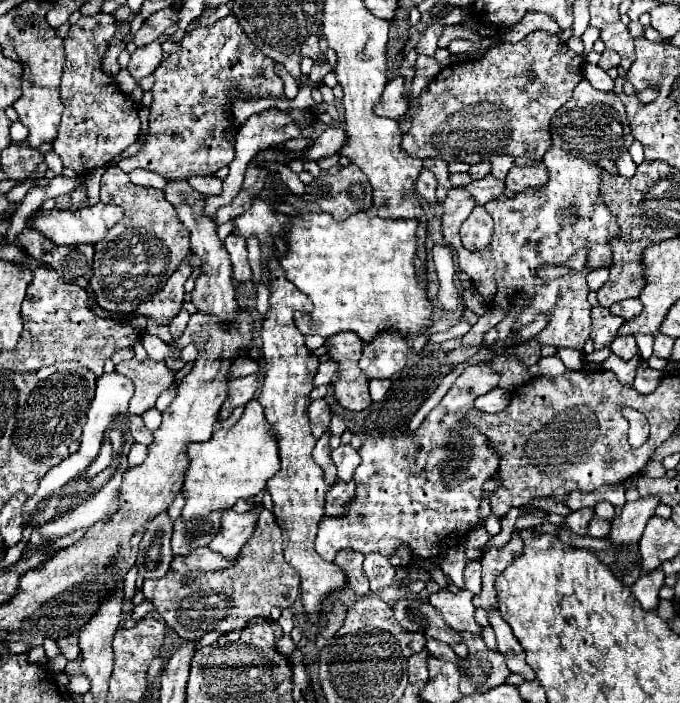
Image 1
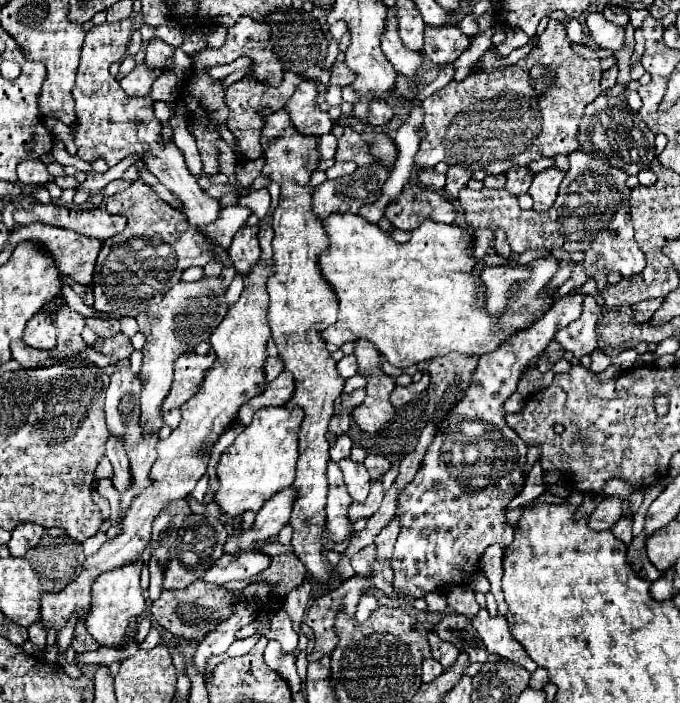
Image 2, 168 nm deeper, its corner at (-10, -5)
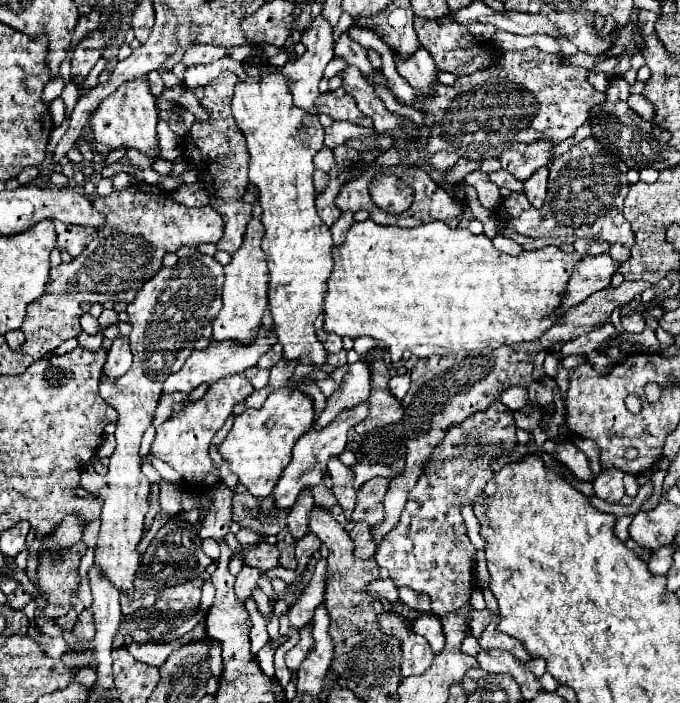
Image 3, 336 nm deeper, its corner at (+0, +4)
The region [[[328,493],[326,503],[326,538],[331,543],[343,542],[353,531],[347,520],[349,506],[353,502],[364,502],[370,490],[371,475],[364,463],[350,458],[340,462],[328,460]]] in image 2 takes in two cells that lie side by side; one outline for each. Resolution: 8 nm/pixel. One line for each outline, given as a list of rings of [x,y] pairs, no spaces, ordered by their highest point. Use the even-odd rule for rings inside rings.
[[[350,458],[341,459],[340,470],[343,473],[344,484],[353,502],[364,502],[370,490],[371,475],[364,463],[357,463]]]
[[[328,460],[327,464],[328,493],[326,503],[326,538],[331,543],[343,542],[353,531],[352,524],[347,520],[349,506],[353,499],[344,484],[343,473],[339,462]]]

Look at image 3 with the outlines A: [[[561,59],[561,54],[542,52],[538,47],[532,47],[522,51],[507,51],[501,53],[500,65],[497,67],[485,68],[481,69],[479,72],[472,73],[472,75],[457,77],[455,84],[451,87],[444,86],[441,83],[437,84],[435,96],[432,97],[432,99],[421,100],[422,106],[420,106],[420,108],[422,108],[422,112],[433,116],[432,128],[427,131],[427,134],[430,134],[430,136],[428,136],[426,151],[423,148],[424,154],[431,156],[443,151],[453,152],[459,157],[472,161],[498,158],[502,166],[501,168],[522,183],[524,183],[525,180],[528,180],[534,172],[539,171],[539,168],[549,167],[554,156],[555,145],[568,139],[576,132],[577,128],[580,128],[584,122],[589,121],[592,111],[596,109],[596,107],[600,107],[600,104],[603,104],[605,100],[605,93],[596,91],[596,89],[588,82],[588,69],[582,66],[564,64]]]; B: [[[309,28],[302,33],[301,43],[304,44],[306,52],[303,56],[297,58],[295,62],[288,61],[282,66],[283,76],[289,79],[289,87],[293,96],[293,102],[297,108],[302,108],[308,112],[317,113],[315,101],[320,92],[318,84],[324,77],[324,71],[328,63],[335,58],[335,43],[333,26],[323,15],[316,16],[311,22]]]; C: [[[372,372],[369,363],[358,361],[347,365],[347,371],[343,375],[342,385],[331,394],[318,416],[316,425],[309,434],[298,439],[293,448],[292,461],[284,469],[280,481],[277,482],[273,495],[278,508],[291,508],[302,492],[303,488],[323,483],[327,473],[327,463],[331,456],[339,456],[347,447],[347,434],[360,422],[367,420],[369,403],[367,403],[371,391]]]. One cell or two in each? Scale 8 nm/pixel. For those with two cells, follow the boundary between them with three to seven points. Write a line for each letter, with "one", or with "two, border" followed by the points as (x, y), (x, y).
A: two, border (554, 145), (547, 138), (537, 139), (527, 144), (518, 142), (511, 145), (499, 158)
B: one
C: two, border (366, 403), (362, 402), (349, 410), (345, 410), (321, 430), (312, 429)

